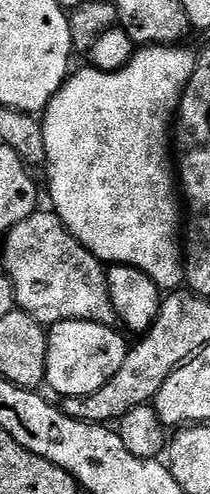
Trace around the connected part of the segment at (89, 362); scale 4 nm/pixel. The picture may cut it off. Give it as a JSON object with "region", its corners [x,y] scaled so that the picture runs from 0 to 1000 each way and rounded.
{"region":[[[338,648],[243,658],[224,684],[214,775],[295,806],[424,802],[481,787],[595,733],[614,694],[538,658]]]}

